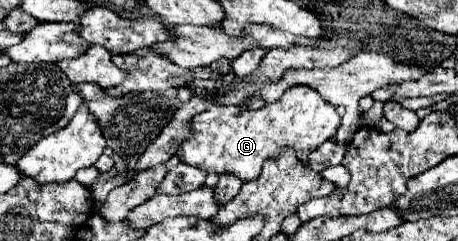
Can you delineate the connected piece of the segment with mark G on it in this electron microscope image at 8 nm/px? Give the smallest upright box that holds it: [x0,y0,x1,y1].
[175,86,341,182]

